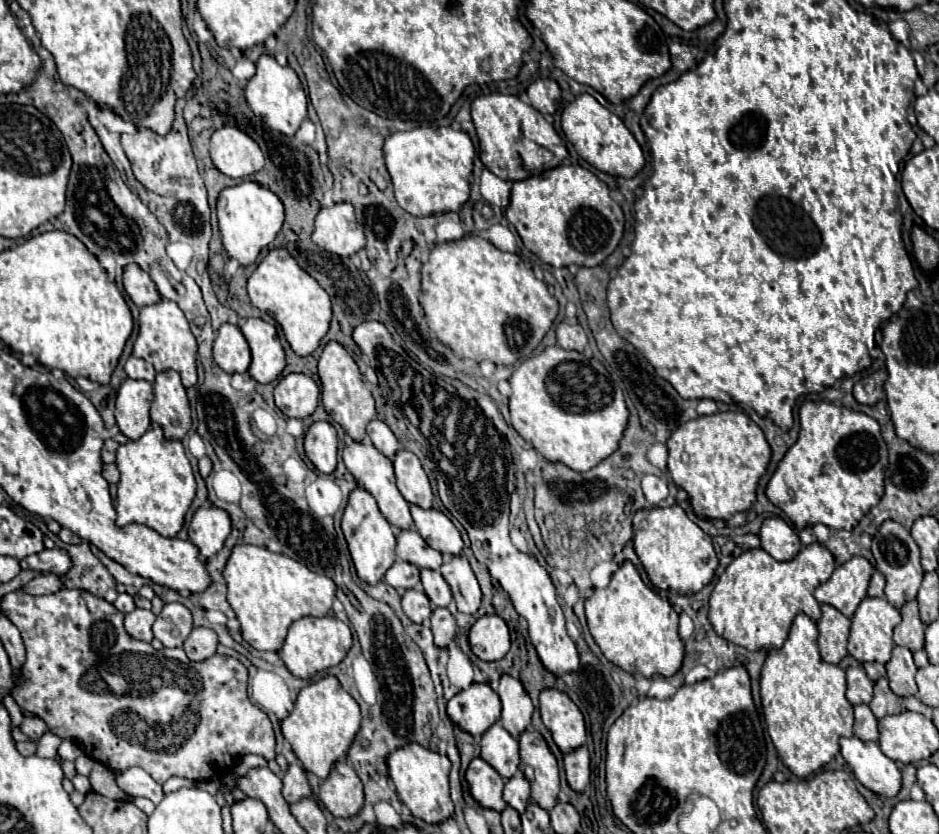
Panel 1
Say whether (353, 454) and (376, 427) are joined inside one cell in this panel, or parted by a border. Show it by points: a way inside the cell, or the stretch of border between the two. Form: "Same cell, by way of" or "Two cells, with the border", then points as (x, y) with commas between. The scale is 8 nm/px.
Two cells, with the border (367, 438), (383, 456), (393, 461)

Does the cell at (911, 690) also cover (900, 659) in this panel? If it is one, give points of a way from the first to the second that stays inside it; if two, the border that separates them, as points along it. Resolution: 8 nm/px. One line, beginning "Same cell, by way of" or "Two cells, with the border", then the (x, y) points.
Same cell, by way of (911, 687), (906, 676)

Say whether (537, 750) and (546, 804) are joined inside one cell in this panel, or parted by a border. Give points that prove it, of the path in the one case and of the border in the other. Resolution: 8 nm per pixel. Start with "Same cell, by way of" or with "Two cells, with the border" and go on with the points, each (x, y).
Same cell, by way of (550, 778)

